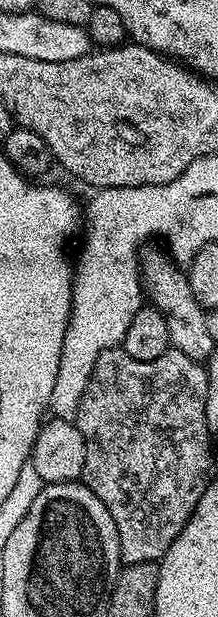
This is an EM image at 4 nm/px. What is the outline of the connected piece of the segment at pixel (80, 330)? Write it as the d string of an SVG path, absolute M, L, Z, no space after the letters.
M111 186L109 189L102 188L97 191L98 194L90 202L90 227L86 230L86 243L82 246L78 258L76 254L76 265L73 267L74 272L74 295L72 296L72 304L70 305L70 322L66 326L64 332L64 344L62 345L62 355L60 356L60 364L56 368L56 384L52 384L52 392L48 403L48 410L55 418L73 419L77 415L80 408L80 400L84 396L84 388L88 388L88 380L92 376L92 368L96 368L96 360L106 350L112 350L121 347L124 340L124 332L128 332L128 324L132 324L132 316L136 316L136 312L144 304L144 291L142 288L142 279L136 273L136 262L134 266L134 194L135 191L130 188L123 189L121 186Z

